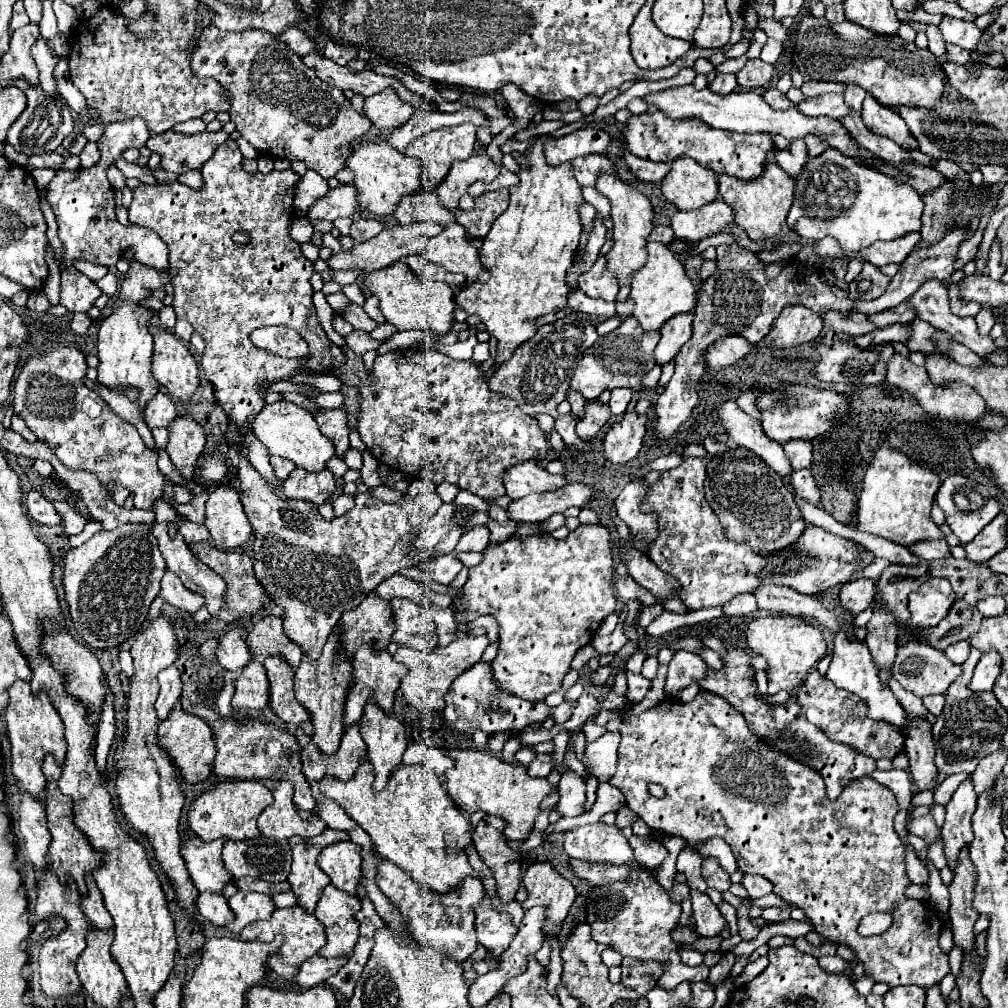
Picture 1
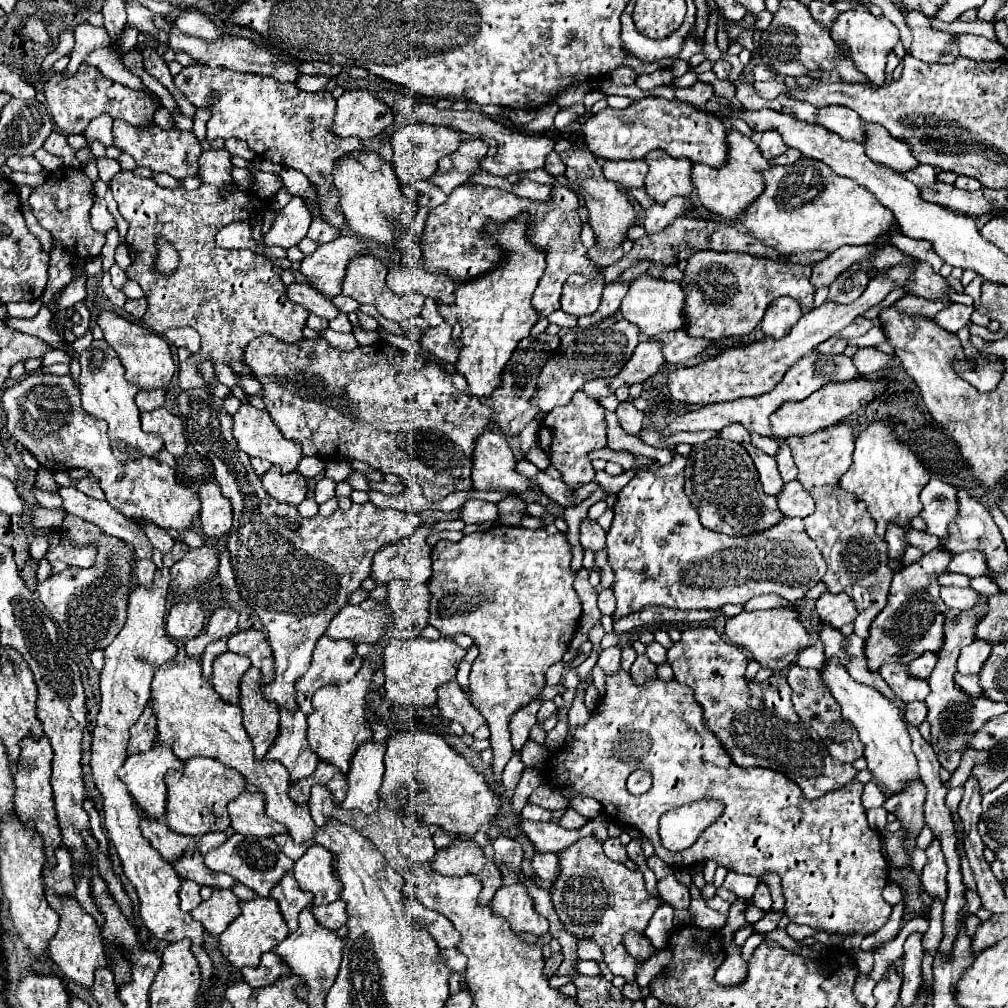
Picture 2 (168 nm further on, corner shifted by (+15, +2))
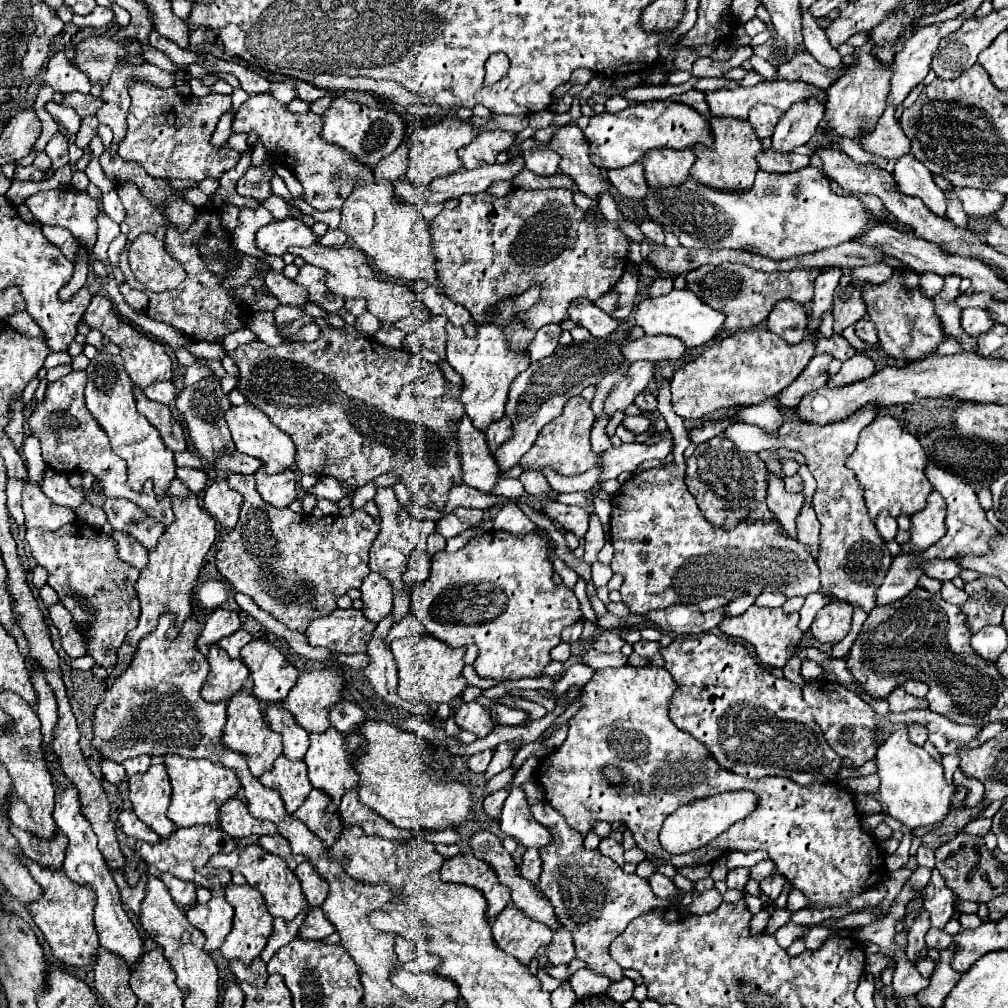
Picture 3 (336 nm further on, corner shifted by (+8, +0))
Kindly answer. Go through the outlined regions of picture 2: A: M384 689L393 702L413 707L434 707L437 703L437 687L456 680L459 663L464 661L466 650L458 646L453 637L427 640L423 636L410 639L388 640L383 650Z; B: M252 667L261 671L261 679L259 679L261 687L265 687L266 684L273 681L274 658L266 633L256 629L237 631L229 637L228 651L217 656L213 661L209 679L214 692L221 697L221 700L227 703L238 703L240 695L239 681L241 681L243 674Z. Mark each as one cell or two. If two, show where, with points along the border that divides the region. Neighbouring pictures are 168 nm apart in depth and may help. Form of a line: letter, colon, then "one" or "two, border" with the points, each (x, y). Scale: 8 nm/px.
A: one
B: two, border (227, 651), (233, 651), (246, 656), (252, 666)

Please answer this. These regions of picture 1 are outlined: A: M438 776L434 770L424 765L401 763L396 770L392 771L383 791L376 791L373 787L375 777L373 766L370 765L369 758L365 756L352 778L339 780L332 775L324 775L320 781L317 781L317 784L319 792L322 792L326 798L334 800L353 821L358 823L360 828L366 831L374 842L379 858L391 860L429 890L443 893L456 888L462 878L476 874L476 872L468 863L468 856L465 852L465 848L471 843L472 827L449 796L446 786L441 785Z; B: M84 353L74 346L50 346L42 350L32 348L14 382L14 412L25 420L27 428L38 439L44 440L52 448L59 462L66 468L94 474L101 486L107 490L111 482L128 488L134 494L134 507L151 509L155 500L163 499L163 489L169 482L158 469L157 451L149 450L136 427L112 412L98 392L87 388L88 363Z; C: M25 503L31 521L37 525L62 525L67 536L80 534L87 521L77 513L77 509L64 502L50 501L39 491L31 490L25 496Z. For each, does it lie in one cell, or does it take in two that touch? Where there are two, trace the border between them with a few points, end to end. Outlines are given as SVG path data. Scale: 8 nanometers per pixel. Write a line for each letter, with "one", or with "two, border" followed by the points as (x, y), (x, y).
A: one
B: one
C: two, border (53, 501), (55, 509), (62, 518), (62, 525)

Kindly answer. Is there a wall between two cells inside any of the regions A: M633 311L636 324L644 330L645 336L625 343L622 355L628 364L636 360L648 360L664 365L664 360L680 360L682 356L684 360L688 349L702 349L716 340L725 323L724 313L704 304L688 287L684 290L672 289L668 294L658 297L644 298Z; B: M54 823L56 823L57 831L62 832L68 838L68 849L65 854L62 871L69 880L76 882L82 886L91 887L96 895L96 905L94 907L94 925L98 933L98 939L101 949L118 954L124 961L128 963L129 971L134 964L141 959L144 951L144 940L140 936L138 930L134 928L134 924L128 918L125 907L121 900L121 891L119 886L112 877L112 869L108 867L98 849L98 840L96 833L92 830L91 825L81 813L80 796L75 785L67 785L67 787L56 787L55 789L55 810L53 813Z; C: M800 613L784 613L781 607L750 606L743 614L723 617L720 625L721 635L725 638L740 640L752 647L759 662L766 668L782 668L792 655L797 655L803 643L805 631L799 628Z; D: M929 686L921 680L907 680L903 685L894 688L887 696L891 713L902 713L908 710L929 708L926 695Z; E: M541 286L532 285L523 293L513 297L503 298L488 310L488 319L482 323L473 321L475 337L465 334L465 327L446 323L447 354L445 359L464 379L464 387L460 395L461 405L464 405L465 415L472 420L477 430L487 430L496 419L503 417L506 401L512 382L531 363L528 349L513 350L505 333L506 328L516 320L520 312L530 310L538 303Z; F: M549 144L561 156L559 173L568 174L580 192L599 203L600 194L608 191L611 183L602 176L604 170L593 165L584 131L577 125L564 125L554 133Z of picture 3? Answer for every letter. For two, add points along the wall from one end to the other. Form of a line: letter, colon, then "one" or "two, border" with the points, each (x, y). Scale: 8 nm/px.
A: two, border (645, 335), (671, 335), (677, 337), (687, 349)
B: one
C: one
D: two, border (903, 685), (906, 691), (913, 695), (924, 697)
E: one
F: one

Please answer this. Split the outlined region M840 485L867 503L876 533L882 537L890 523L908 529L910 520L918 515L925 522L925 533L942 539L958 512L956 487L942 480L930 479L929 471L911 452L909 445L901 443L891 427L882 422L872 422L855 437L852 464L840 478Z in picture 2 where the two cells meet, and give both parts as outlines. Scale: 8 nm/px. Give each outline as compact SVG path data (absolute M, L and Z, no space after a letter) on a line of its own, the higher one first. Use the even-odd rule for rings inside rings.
M872 422L855 437L852 464L840 478L840 485L846 492L857 495L867 503L876 533L884 537L890 523L908 529L910 520L921 513L920 492L929 479L929 471L911 452L909 445L901 443L891 427L882 422Z
M932 478L921 490L920 499L923 509L918 516L925 522L925 533L946 537L946 528L958 512L956 487Z

